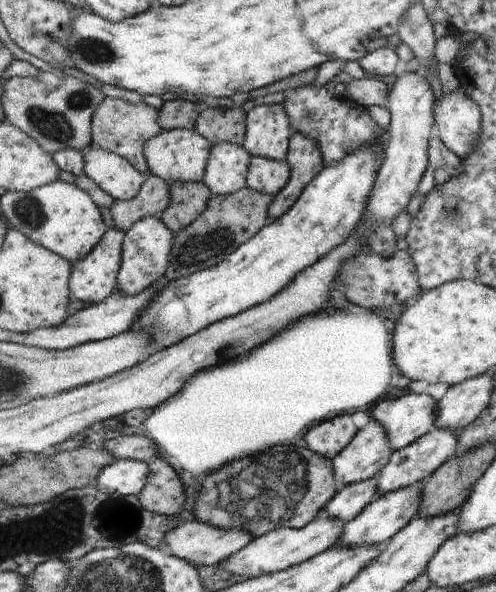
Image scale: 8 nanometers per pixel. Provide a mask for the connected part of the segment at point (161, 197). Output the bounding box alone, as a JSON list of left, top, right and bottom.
[110,174,170,232]

